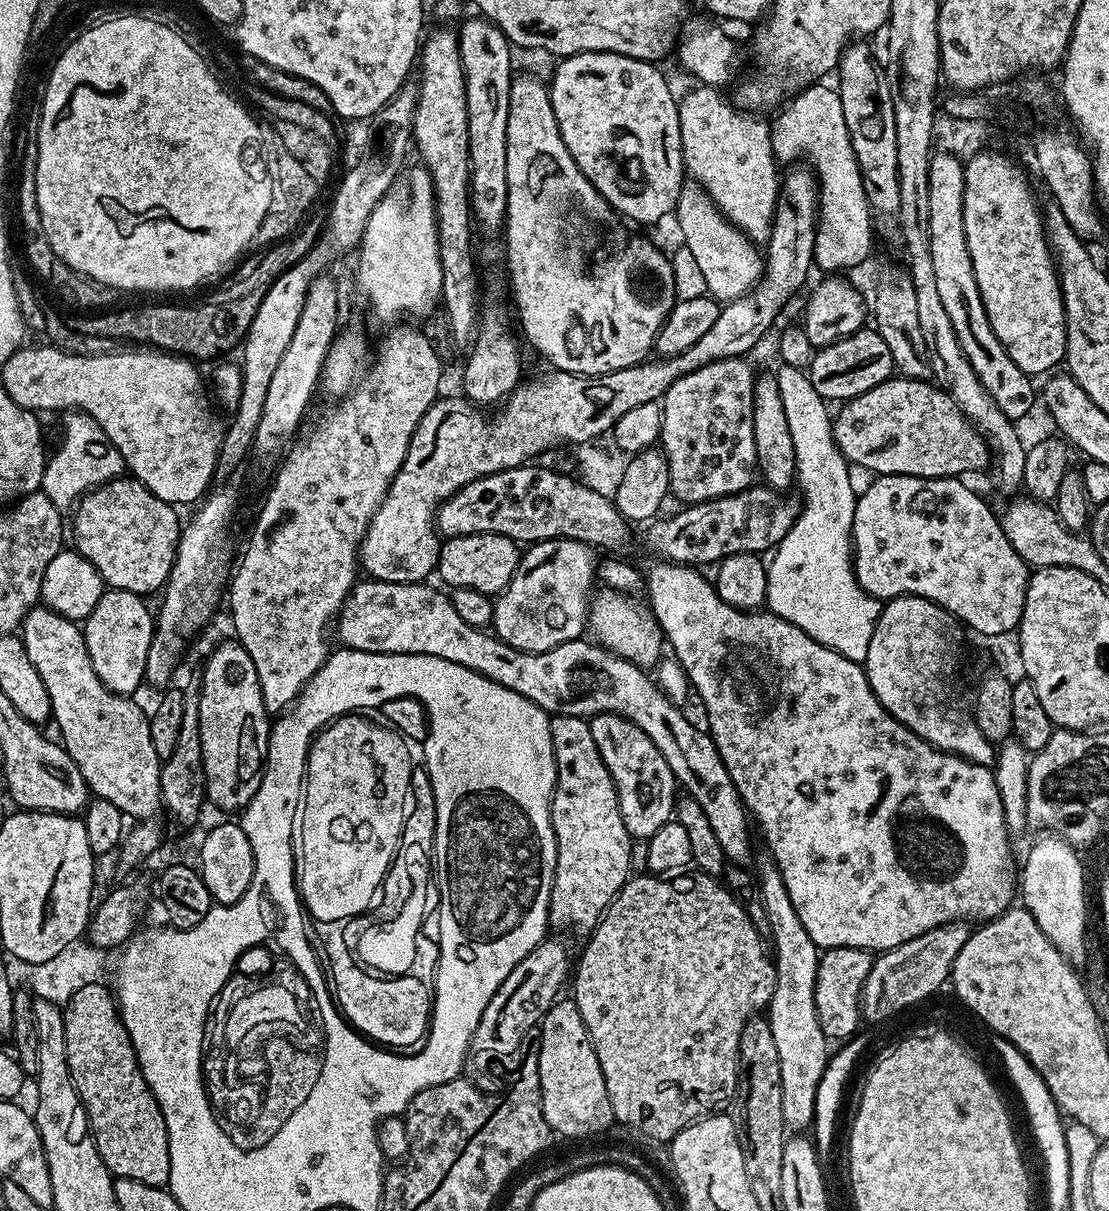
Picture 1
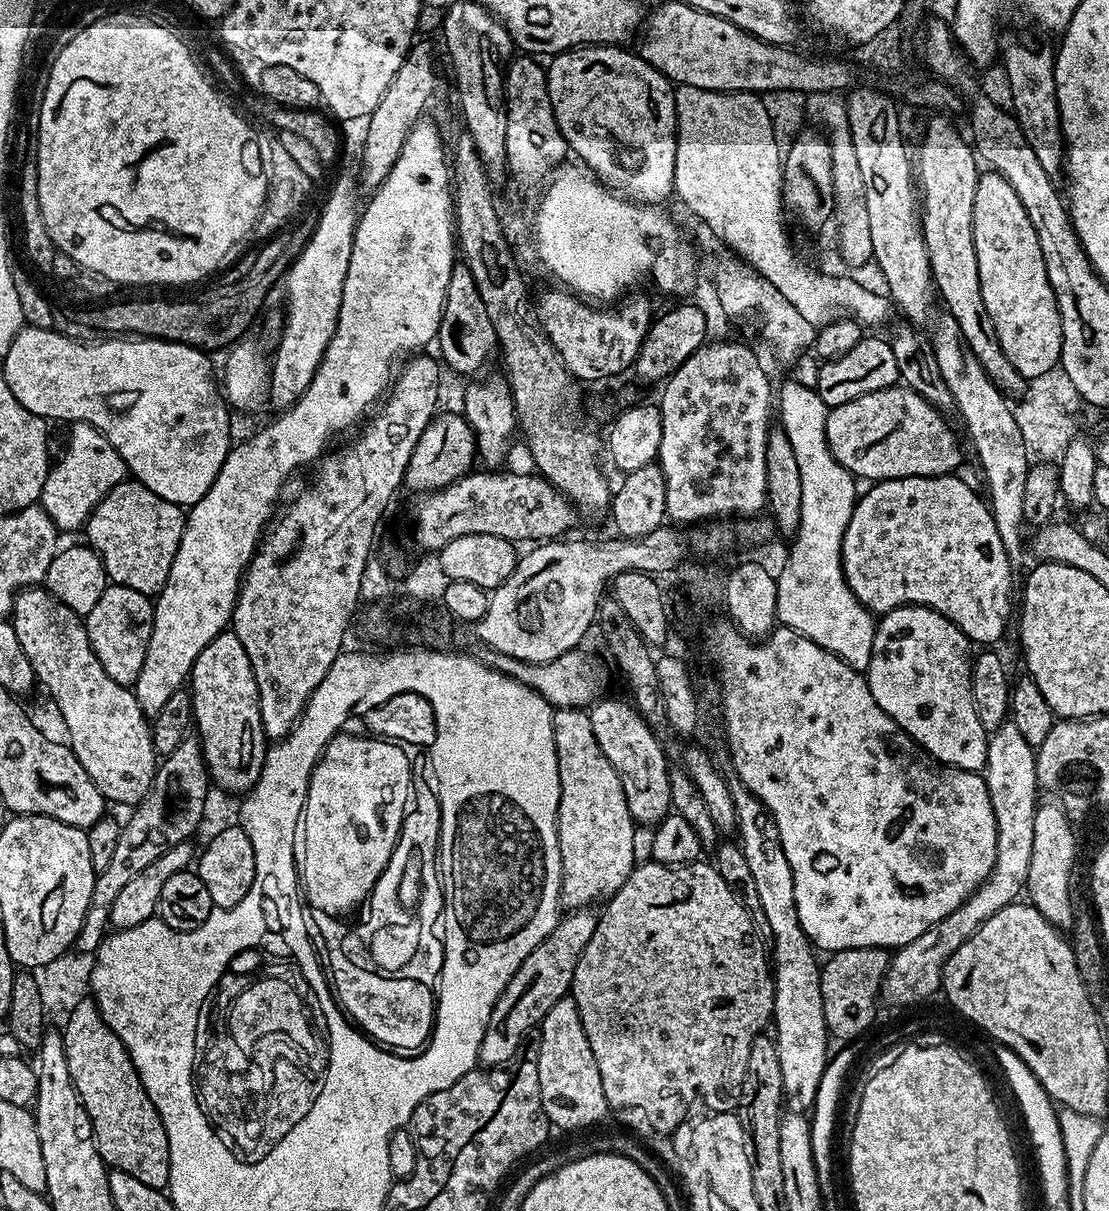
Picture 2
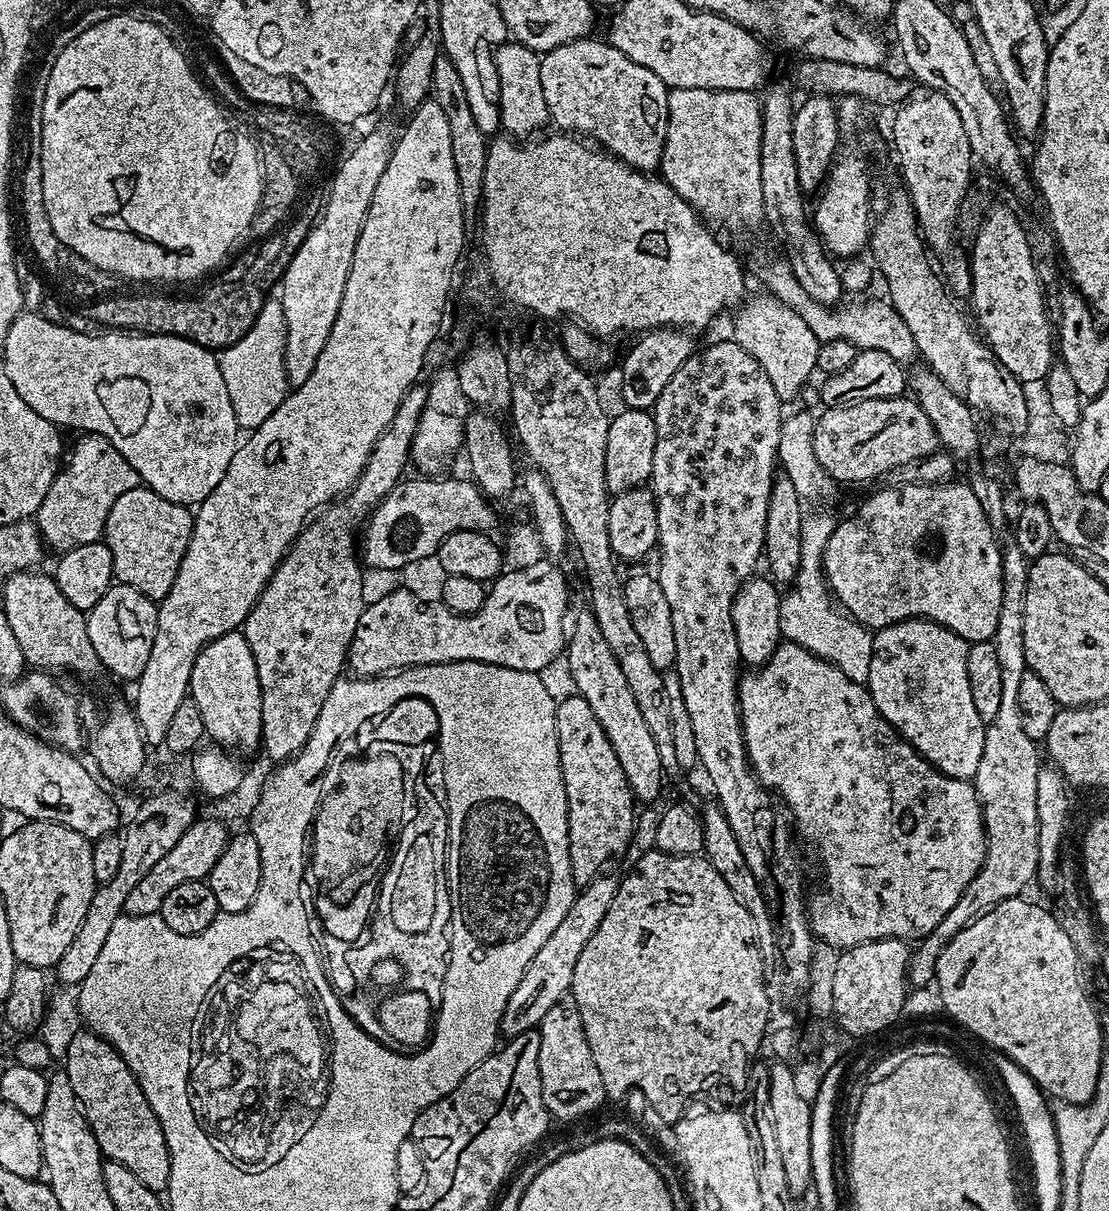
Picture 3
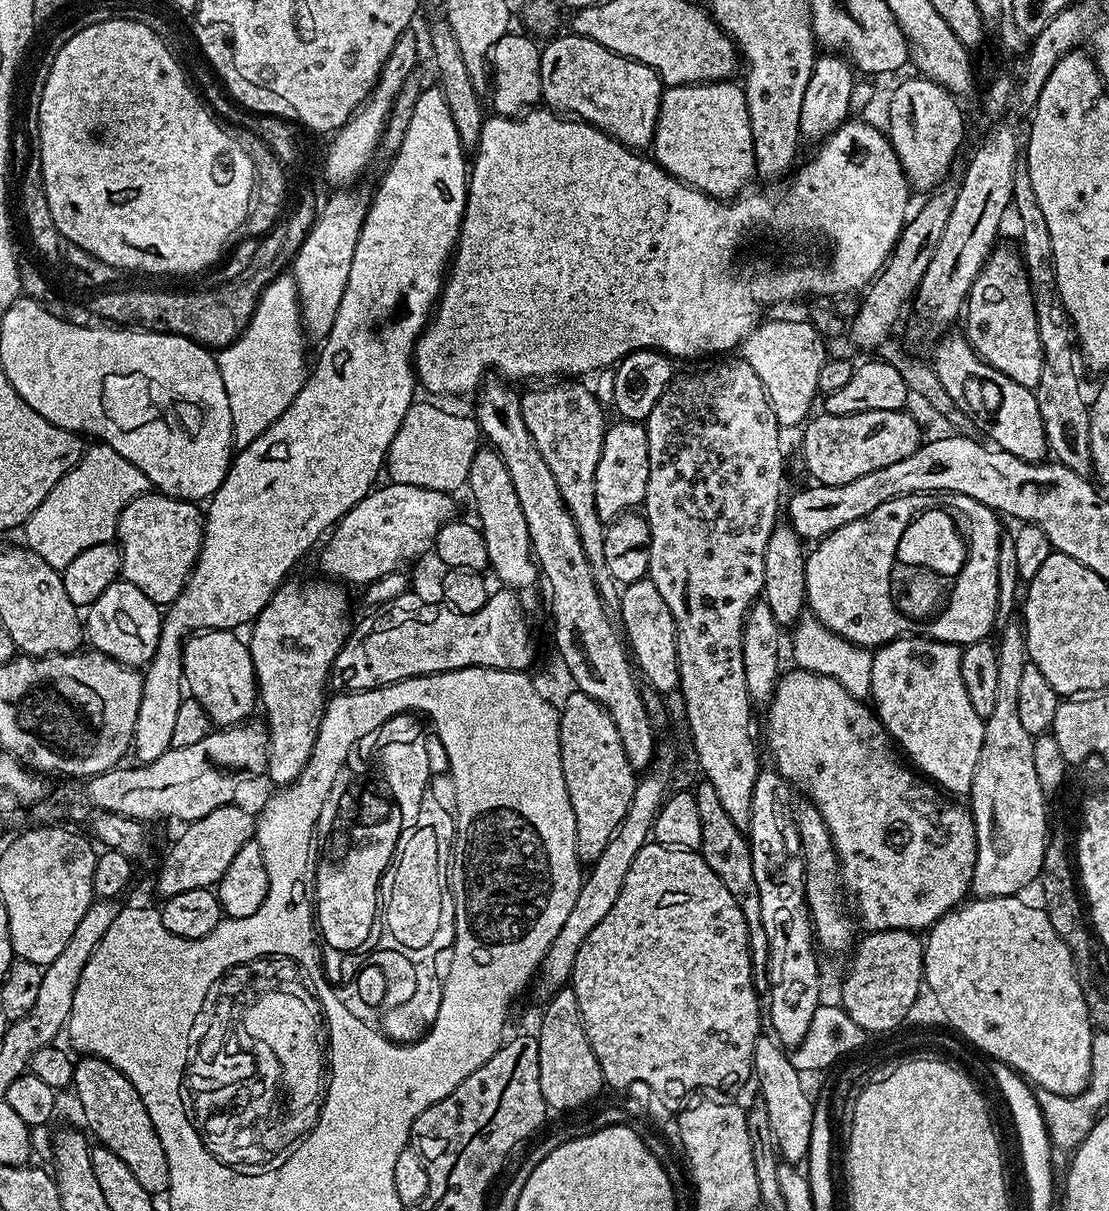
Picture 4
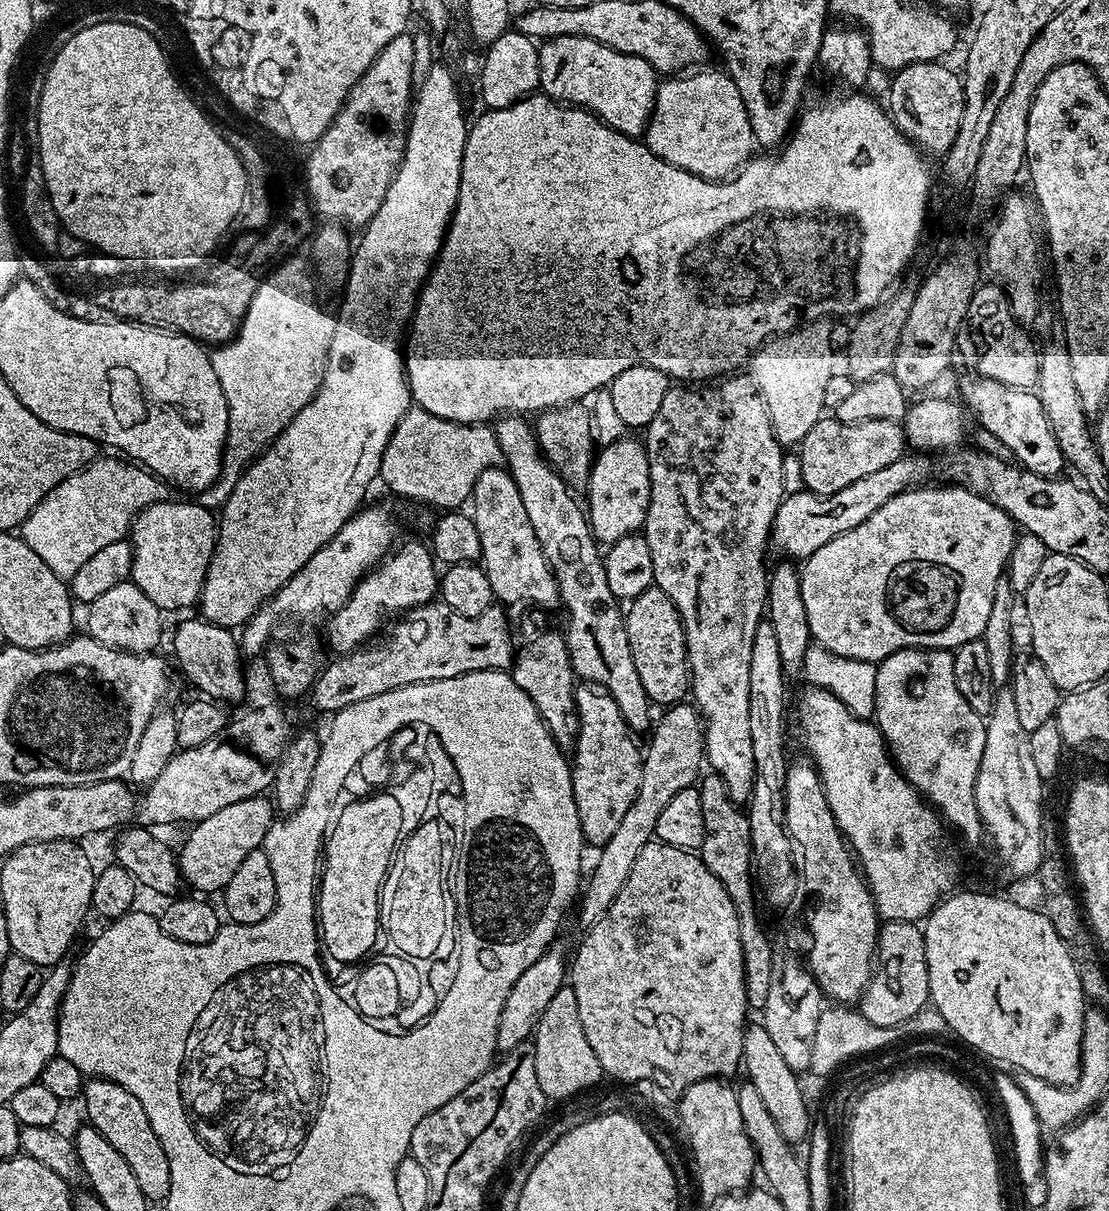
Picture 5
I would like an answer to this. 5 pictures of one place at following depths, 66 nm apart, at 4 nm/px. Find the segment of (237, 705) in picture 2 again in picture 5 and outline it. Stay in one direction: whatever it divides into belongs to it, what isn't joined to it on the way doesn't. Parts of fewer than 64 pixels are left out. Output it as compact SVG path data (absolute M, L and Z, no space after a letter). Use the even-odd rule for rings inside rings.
M203 618L184 620L172 636L172 648L184 676L207 699L232 706L244 696L244 672L240 669L242 649L231 631Z

